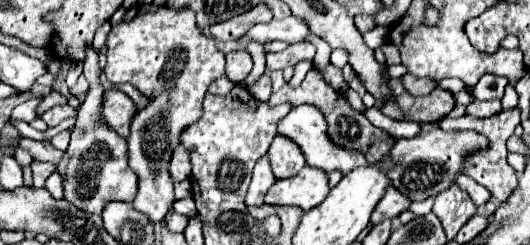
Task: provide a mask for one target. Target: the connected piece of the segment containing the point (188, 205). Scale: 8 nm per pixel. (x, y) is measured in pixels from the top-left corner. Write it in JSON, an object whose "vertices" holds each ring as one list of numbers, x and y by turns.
{"vertices":[[189,196,189,198,183,198,183,200,177,200,175,204,173,204,173,208,175,208,175,212,179,212,179,214,183,214,183,216,195,216,197,214,197,208,195,208,195,202,193,202,193,198]]}

